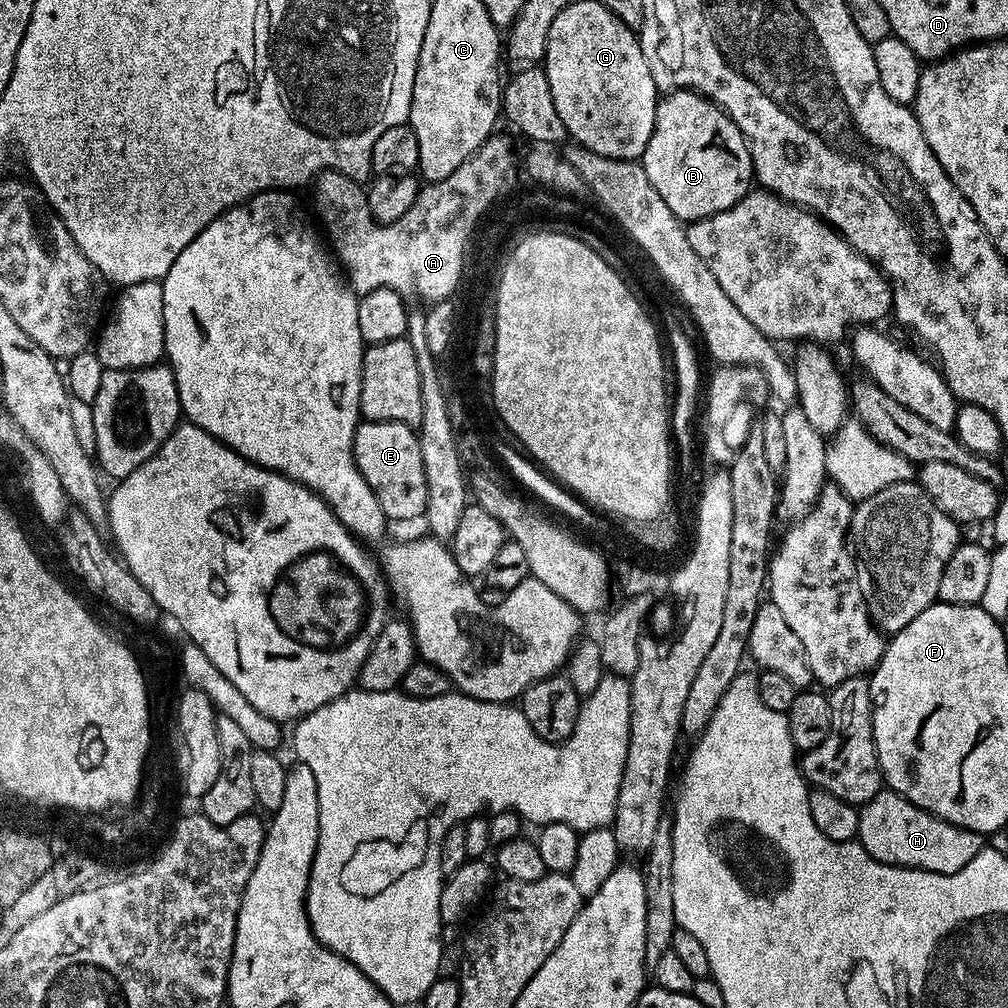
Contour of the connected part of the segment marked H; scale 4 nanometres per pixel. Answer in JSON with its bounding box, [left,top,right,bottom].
[858,790,986,874]

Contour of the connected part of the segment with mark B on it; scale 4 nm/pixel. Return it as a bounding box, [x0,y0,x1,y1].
[642,90,754,222]

